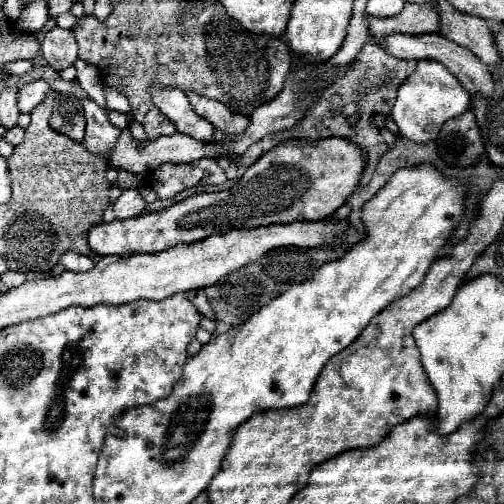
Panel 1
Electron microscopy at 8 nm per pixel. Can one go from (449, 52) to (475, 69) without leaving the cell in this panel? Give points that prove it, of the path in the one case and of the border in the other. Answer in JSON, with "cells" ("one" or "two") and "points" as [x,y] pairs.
{"cells":"one","points":[[461,58]]}

